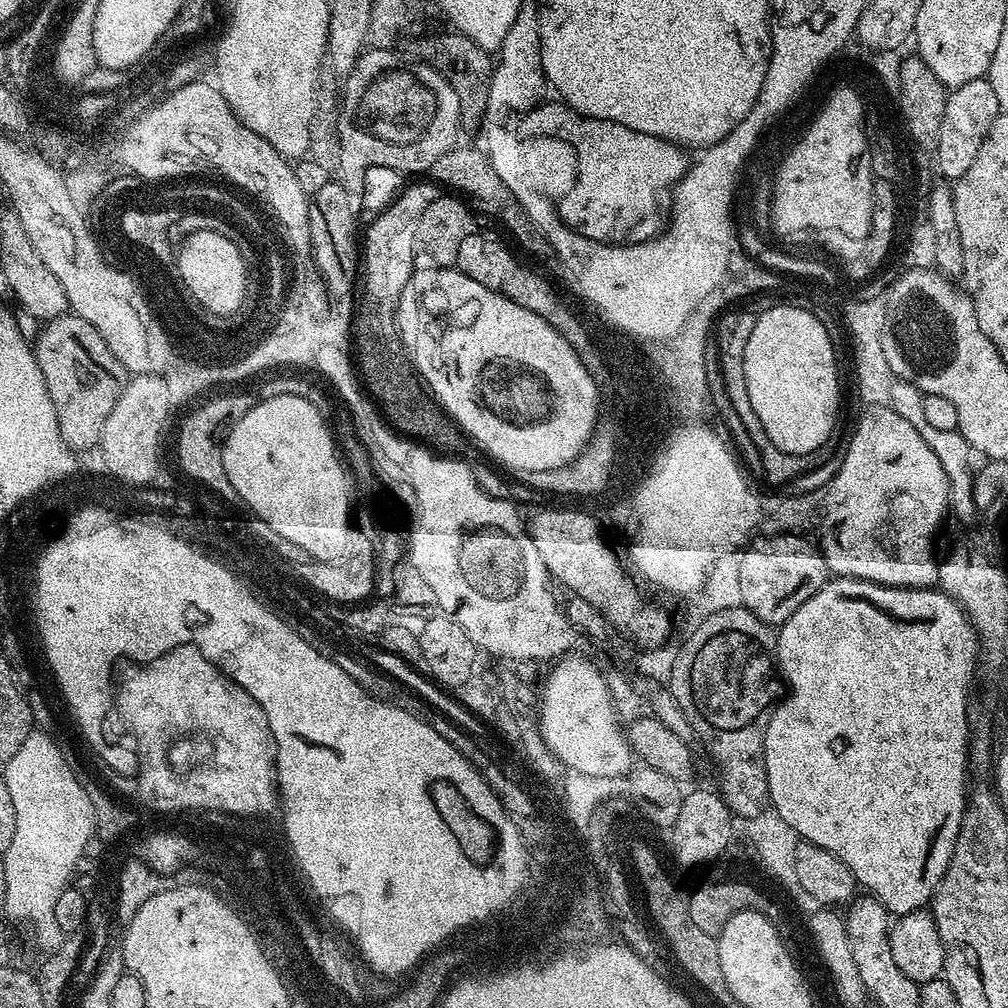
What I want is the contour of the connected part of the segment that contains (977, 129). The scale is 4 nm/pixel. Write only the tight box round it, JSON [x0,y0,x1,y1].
[934,78,1002,182]

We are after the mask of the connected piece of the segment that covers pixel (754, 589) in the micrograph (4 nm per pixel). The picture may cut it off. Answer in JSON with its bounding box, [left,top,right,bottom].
[734,534,830,626]

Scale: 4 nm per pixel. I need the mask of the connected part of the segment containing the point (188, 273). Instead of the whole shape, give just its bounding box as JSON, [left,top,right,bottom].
[175,232,246,312]

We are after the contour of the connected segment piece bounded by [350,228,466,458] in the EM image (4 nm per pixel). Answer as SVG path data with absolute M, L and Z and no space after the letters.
M372 228L368 232L368 241L365 244L363 241L362 288L364 284L372 312L361 314L360 329L353 334L352 340L350 338L354 349L354 365L367 395L375 401L385 421L399 435L417 441L437 454L452 458L463 450L465 433L422 383L400 340L400 329L396 327L396 307L414 271L413 241L409 240L380 240L379 230Z

